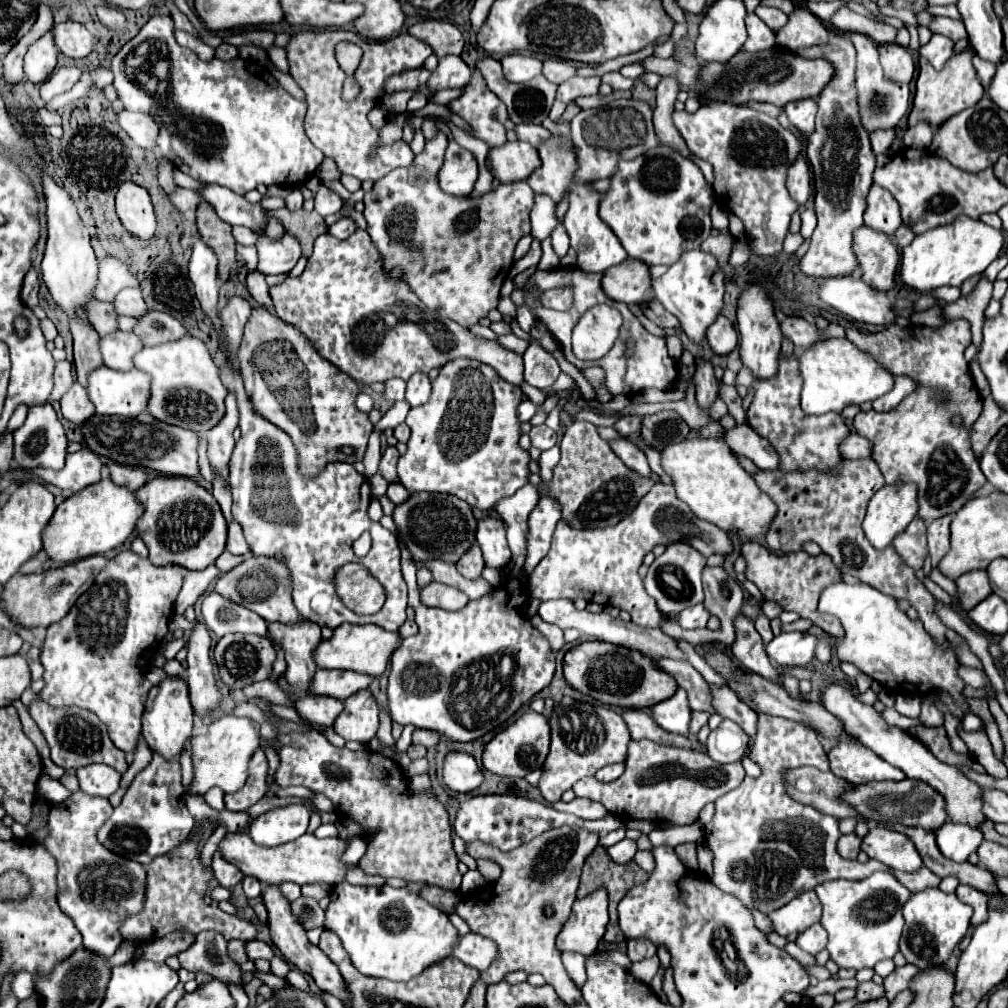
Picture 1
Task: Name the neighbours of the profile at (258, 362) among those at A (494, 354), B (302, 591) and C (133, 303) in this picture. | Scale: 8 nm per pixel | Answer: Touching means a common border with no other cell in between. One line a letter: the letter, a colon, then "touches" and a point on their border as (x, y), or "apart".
A: touches (315, 347)
B: touches (283, 429)
C: apart

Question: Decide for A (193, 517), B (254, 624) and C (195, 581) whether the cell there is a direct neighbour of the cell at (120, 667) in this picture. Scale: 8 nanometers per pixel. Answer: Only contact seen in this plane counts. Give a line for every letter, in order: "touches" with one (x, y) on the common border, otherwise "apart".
A: touches (162, 565)
B: apart
C: touches (178, 593)

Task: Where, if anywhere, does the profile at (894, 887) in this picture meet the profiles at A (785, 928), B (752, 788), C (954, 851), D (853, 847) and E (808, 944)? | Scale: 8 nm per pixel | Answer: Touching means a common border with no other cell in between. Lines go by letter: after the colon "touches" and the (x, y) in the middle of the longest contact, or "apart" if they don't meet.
A: touches (820, 903)
B: touches (866, 877)
C: apart
D: apart
E: touches (826, 932)

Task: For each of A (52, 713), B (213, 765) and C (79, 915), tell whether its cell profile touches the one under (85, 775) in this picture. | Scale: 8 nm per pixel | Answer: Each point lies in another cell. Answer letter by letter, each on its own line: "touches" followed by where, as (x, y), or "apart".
A: touches (101, 763)
B: apart
C: touches (92, 795)

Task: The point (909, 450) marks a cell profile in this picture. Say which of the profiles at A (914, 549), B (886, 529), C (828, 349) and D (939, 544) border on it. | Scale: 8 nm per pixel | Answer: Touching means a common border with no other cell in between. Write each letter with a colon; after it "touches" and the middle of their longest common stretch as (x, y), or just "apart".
A: touches (922, 519)
B: touches (916, 492)
C: touches (870, 354)
D: touches (939, 517)

